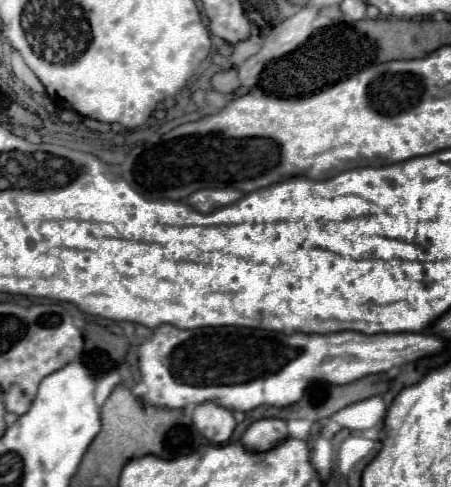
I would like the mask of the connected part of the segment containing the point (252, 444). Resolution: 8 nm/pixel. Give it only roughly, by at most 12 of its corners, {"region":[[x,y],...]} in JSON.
{"region":[[261,419],[245,431],[241,443],[265,453],[283,443],[285,421]]}

